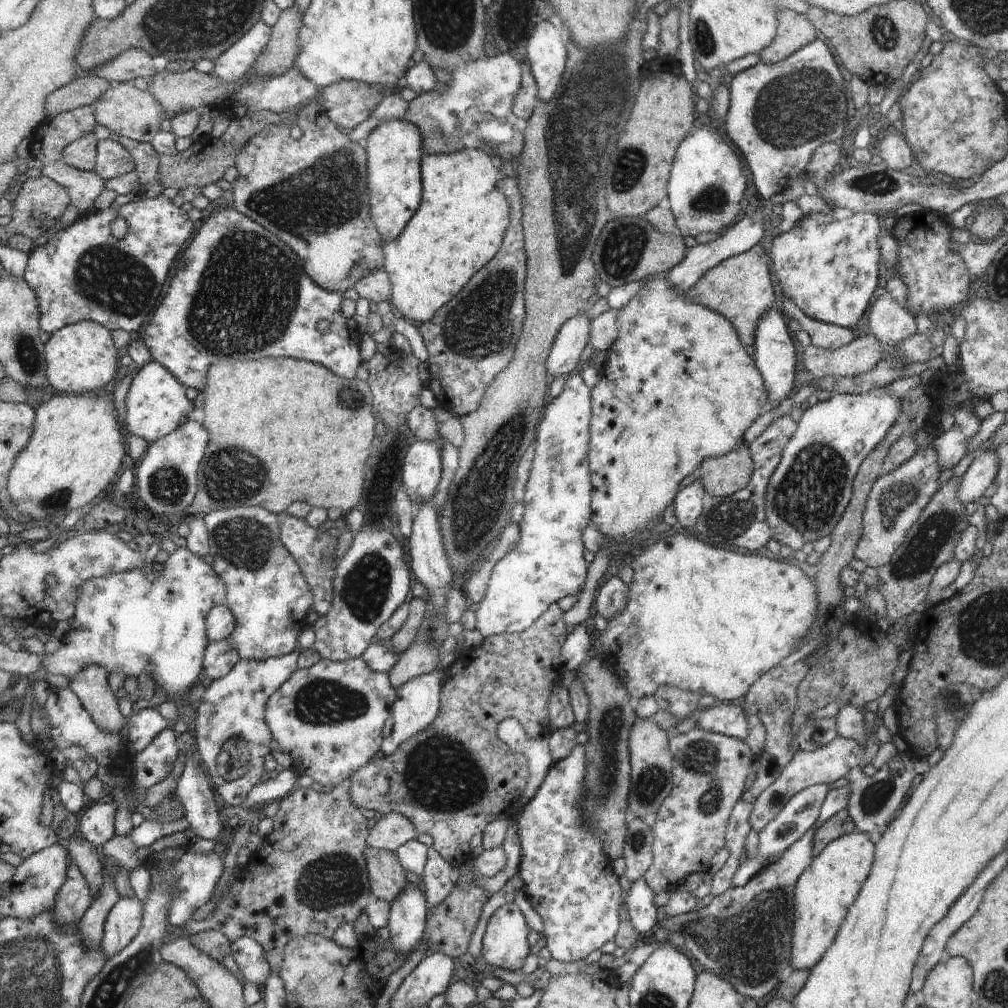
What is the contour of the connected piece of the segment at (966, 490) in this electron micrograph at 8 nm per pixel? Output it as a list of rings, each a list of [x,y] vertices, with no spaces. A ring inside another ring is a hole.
[[[982,450],[961,476],[960,486],[957,488],[958,500],[965,505],[987,496],[993,488],[998,467],[996,450]]]

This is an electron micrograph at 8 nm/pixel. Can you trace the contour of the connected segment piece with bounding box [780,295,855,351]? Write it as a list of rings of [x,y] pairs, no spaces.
[[[786,295],[783,296],[780,310],[786,318],[794,318],[802,326],[802,330],[808,333],[811,344],[815,347],[835,351],[855,339],[852,329],[817,321],[806,316]]]

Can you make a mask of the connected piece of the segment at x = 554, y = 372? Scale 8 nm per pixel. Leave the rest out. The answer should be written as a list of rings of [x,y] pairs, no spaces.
[[[584,312],[560,327],[545,362],[546,372],[550,376],[566,376],[576,368],[582,350],[589,343],[591,322]]]

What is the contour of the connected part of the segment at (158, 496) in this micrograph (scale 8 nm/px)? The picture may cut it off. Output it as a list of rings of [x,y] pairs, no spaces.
[[[190,419],[168,436],[151,443],[146,454],[137,462],[135,482],[138,496],[154,515],[182,515],[191,506],[198,486],[199,464],[206,454],[209,438],[208,431],[200,423]]]

